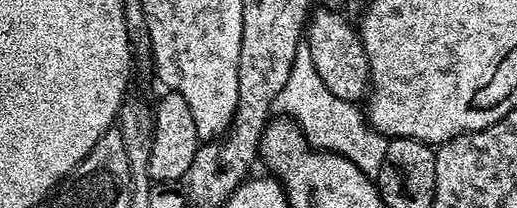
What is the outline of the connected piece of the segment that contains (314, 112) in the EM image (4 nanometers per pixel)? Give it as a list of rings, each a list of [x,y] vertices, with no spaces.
[[[305,44],[299,46],[296,52],[292,72],[288,72],[288,84],[284,84],[278,96],[276,110],[279,115],[298,123],[313,149],[342,154],[353,161],[367,177],[377,179],[383,167],[389,139],[374,130],[353,103],[340,100],[328,92],[324,80],[320,80],[320,72],[316,72],[316,64],[312,64],[312,52]]]

